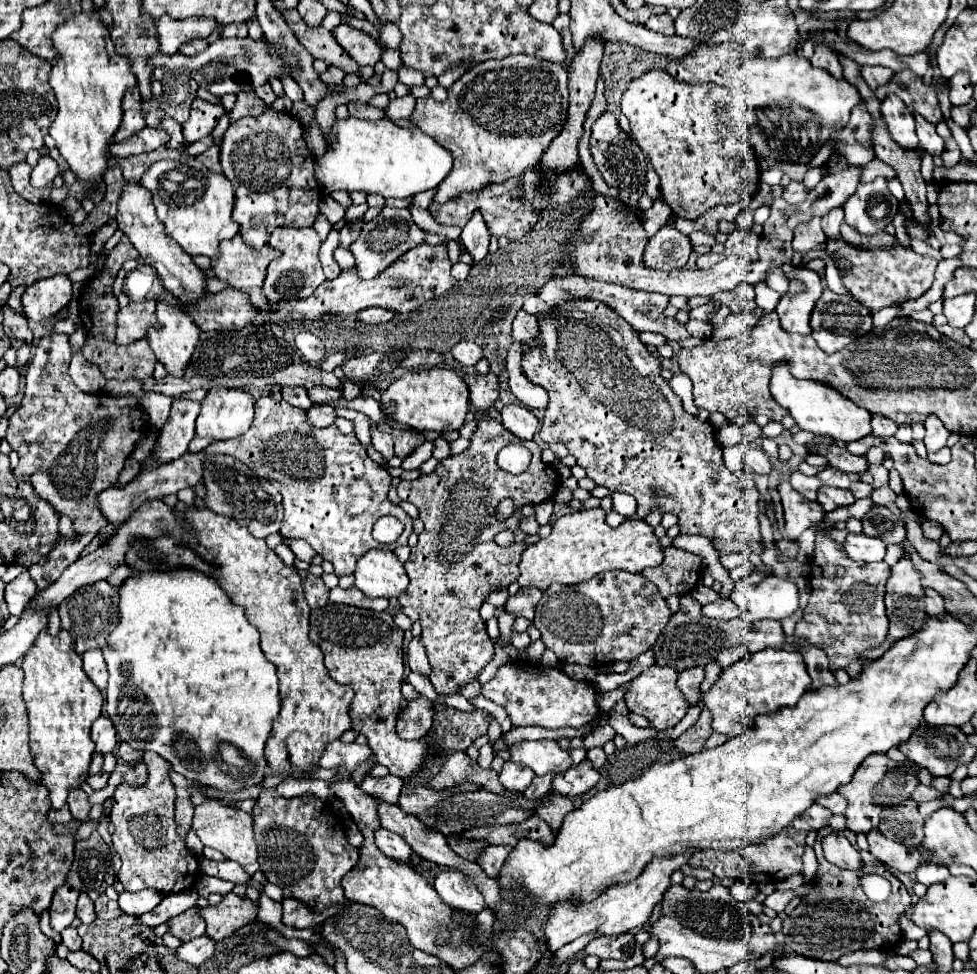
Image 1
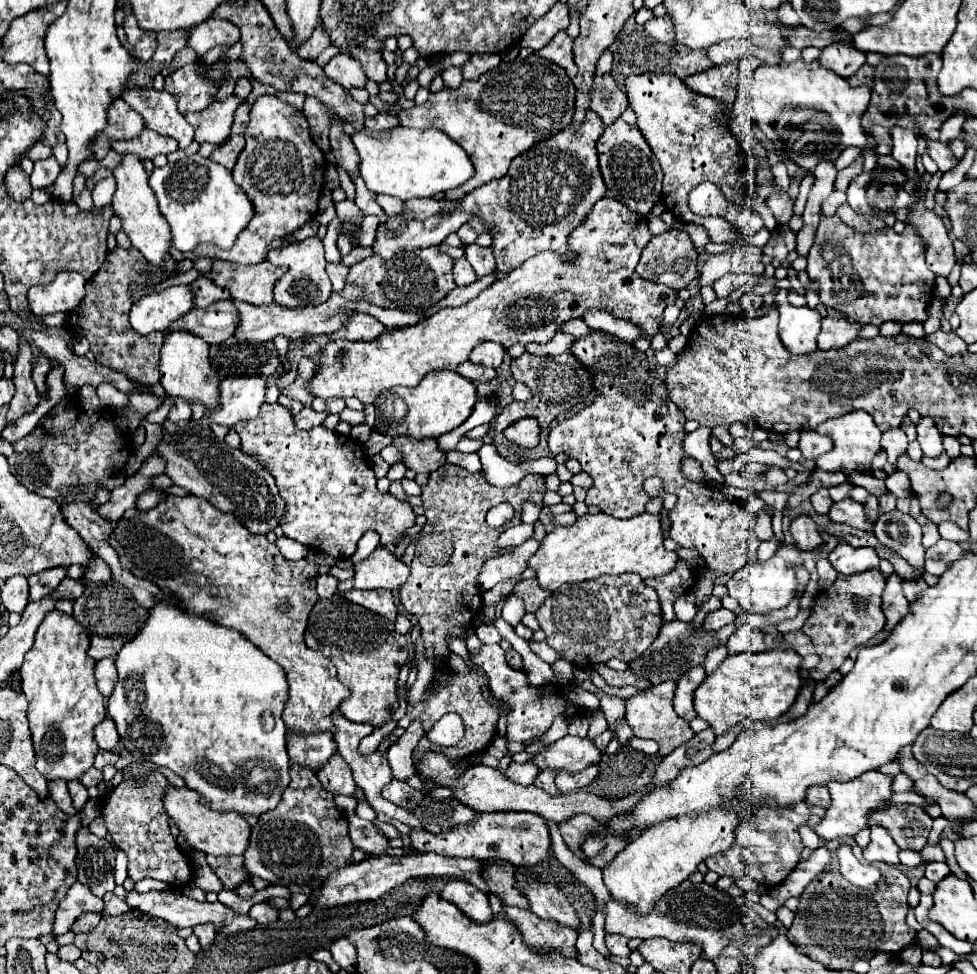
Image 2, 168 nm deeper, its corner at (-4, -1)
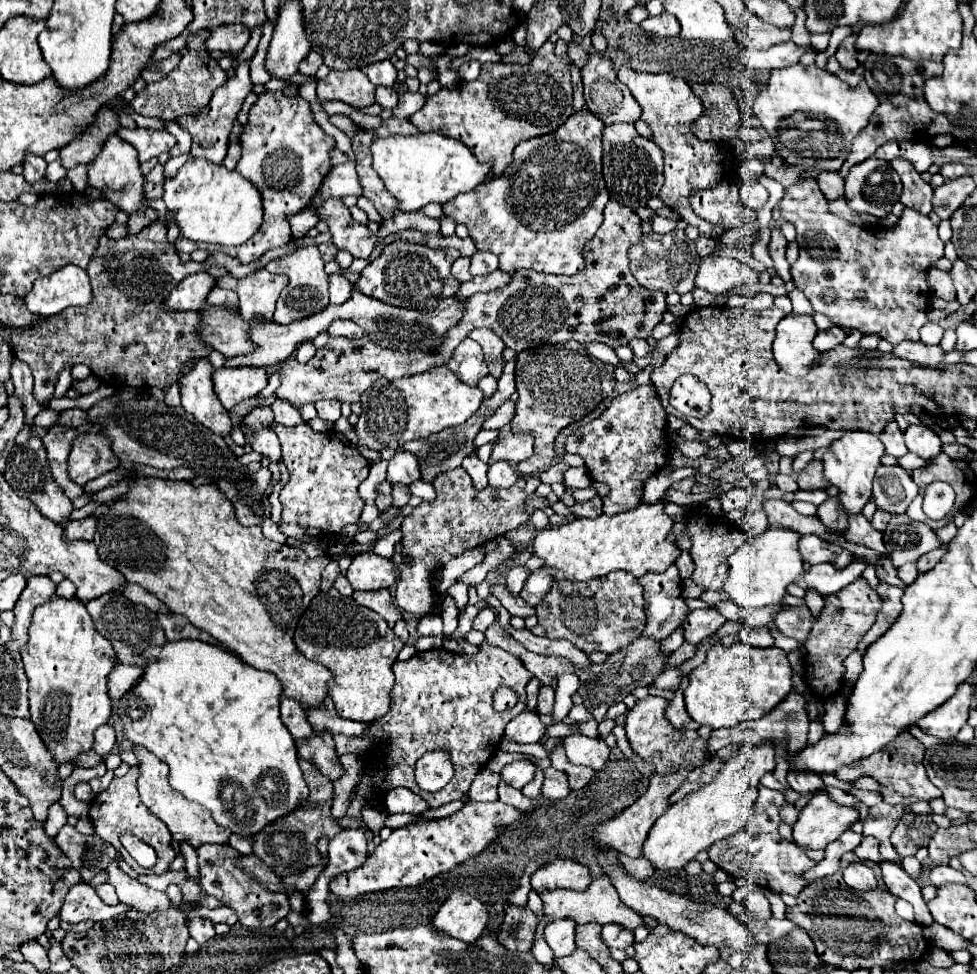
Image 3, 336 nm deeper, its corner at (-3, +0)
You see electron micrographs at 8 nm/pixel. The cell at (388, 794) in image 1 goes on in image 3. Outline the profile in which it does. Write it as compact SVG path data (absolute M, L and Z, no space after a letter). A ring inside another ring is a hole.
M407 787L389 789L389 793L383 795L383 805L389 813L423 813L429 809L427 803Z

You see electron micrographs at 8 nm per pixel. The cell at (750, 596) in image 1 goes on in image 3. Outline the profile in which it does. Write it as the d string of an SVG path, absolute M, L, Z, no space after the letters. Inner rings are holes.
M771 525L759 537L749 537L747 543L729 557L729 577L723 583L729 599L743 609L761 609L767 605L779 605L785 597L787 585L805 573L803 559L797 549L799 533L787 531L779 525Z

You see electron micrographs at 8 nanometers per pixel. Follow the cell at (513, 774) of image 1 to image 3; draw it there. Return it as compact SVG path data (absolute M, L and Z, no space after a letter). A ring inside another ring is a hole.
M513 761L507 767L503 767L501 777L507 785L515 789L523 789L533 779L533 773L535 773L535 767L529 761Z

